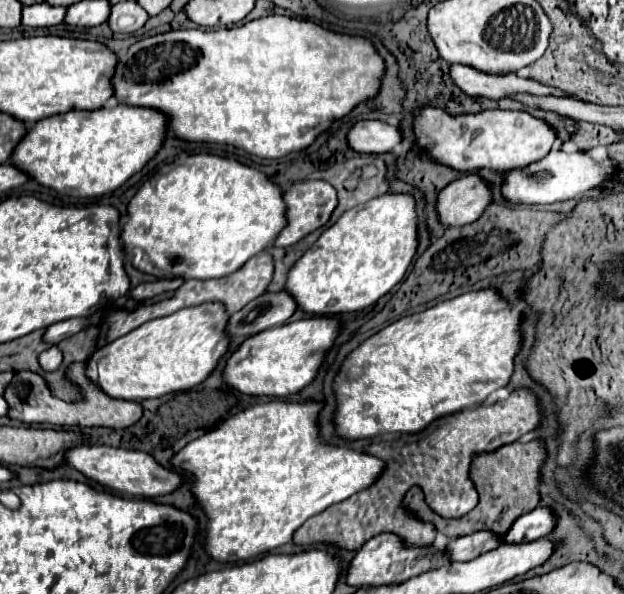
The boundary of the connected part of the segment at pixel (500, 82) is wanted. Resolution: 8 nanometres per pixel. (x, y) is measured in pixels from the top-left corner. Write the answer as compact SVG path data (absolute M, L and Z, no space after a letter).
M454 64L454 66L450 66L450 76L468 96L506 98L506 96L512 96L512 94L518 94L518 92L526 92L526 94L532 94L532 96L558 96L558 98L580 100L578 96L574 96L570 92L550 88L548 84L518 76L516 72L494 76L494 74L478 72L478 70L462 66L462 64Z

